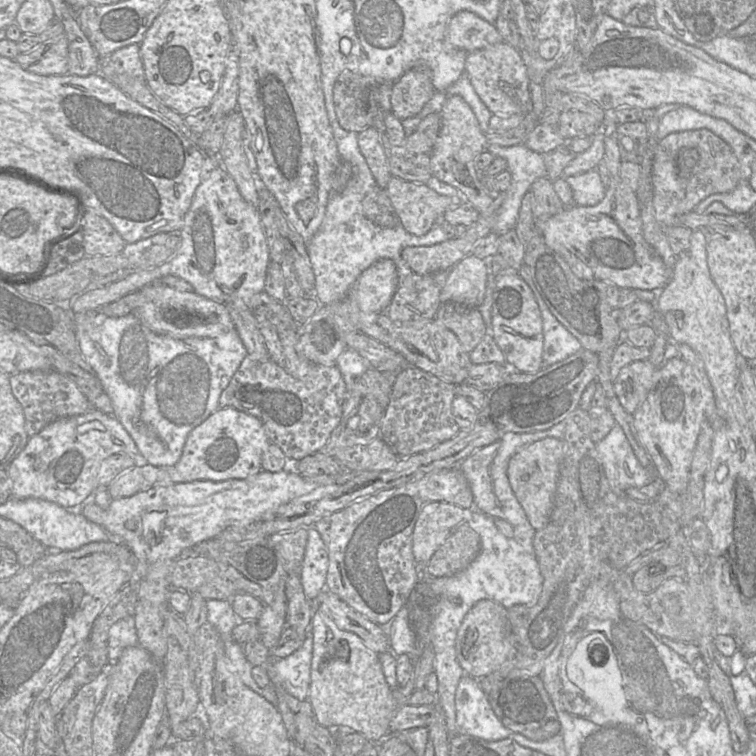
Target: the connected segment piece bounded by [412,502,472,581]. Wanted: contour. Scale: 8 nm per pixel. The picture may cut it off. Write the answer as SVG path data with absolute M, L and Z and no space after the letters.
M431 502L422 508L414 526L412 541L420 581L421 573L425 572L432 555L457 526L468 522L471 511L447 502Z

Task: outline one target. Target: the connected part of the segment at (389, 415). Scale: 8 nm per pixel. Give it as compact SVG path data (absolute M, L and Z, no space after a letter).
M407 366L393 385L390 402L380 423L380 436L399 458L428 451L455 437L460 428L452 413L455 385L420 368Z

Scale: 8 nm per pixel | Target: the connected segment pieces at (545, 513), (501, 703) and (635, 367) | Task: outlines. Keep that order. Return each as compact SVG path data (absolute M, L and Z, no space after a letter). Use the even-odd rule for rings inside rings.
M548 437L524 447L509 461L507 476L510 486L536 531L543 529L550 520L563 454L563 439Z
M514 670L487 694L489 703L502 724L533 741L547 740L561 731L561 725L540 676Z
M647 359L624 366L615 381L613 389L626 412L633 414L654 384L657 368Z

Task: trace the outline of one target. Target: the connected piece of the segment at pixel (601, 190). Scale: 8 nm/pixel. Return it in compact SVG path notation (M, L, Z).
M597 170L565 178L571 186L575 205L595 206L605 196L606 189Z

